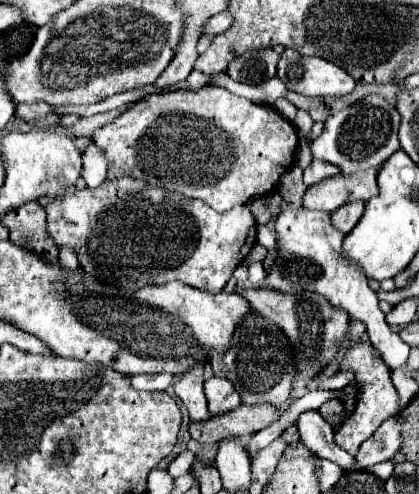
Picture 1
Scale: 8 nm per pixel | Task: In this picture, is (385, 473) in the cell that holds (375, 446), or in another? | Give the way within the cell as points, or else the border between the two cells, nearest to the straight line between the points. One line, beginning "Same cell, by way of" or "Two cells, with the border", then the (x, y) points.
Two cells, with the border (367, 470), (368, 467), (390, 460)

